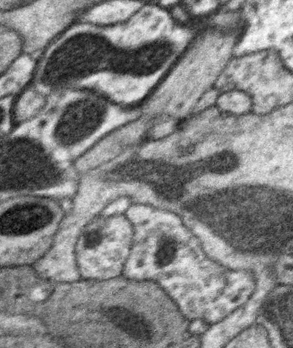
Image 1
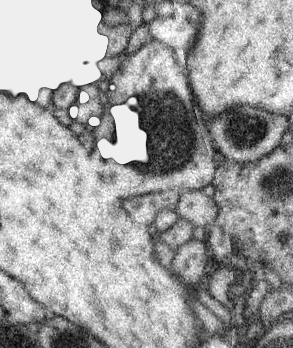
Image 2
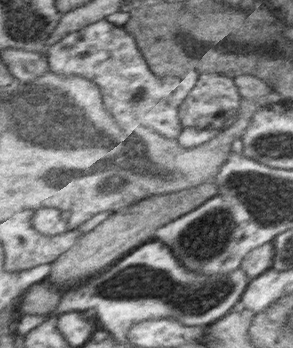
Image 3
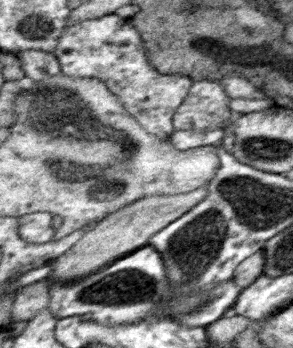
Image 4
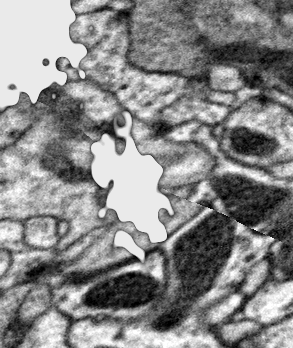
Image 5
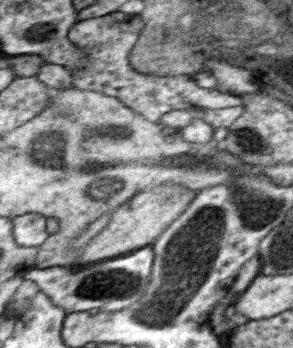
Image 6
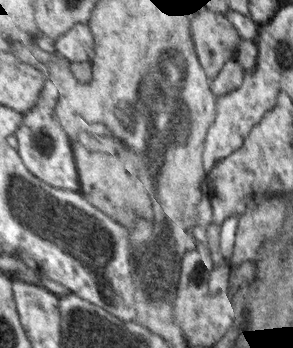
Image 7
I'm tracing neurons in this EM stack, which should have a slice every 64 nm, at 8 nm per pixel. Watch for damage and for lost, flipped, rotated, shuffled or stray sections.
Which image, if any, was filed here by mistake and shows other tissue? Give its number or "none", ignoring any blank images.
2

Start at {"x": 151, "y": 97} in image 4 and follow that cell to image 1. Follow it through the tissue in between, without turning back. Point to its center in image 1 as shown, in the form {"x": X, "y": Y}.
{"x": 161, "y": 249}

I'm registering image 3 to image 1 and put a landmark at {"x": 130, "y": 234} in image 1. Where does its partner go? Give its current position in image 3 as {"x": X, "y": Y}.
{"x": 181, "y": 113}

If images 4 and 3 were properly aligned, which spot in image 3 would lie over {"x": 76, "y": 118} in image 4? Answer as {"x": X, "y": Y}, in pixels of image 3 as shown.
{"x": 69, "y": 123}

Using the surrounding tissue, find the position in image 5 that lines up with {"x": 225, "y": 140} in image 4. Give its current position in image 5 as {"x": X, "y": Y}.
{"x": 217, "y": 136}

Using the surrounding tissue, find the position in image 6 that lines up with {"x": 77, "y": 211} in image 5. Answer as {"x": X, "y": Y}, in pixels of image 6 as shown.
{"x": 69, "y": 207}

